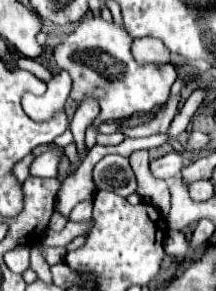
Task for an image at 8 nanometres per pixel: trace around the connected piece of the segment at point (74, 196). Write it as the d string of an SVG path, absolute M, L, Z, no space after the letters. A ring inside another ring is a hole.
M94 145L86 155L86 159L82 161L82 165L76 169L76 173L62 183L56 199L56 211L60 211L66 219L70 219L70 211L76 203L80 203L86 197L92 199L96 195L92 169L94 169L94 163L98 163L108 153L112 153L112 147Z

